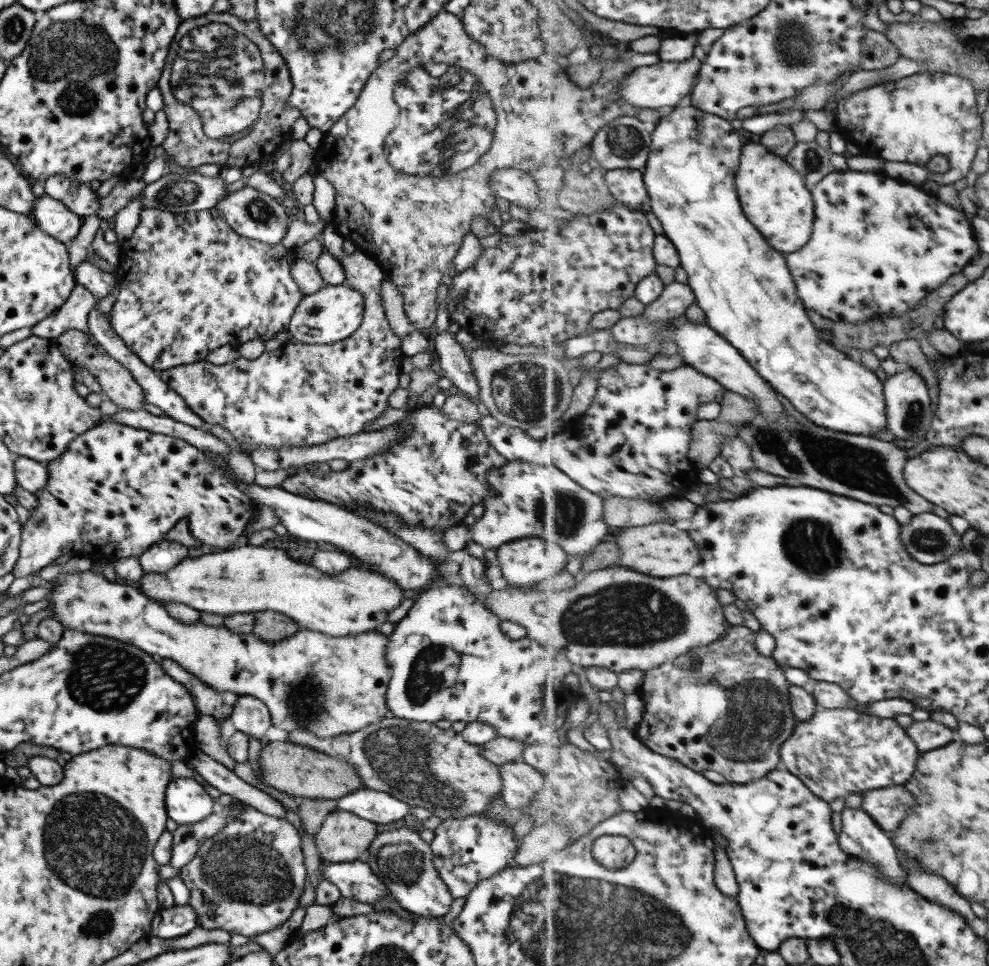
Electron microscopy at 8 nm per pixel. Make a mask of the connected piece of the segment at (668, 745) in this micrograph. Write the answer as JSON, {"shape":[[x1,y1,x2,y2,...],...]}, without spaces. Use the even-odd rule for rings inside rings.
{"shape":[[731,625,724,637,704,647,695,647,692,653,681,655,671,661,664,662,661,666,646,671,640,693,646,702,646,713,636,734,649,748,663,756,678,760,681,764,702,773,703,770,714,770,721,774,729,783,747,784,754,780,771,775,782,758,780,748,795,732,799,720,792,709,792,696,789,692,789,679,785,676,784,667,772,656,762,656,755,648,755,633,745,625]]}

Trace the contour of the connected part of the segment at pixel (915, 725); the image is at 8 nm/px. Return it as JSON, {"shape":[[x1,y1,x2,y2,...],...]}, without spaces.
{"shape":[[929,718,925,721,913,721,906,731,916,741,921,753,947,746,957,739,956,731]]}

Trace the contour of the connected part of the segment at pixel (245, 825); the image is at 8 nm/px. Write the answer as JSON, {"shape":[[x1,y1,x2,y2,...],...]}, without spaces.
{"shape":[[237,801,237,815,233,815,227,824,221,828,221,831,215,833,213,837,203,841,195,857,193,857,185,866,177,872,177,881,183,886,184,890,189,891,189,898,186,902,196,912,196,926,202,929,223,929,230,934,241,934,245,937,253,937,255,934,263,934,263,932,269,932,273,928,277,928,280,924,283,924,289,916,291,911,298,907,297,900,299,896,303,894,303,884,305,882,305,866,303,865,302,852,300,850,300,837,295,831,295,827,291,825,285,818,279,819,277,817,267,816,249,805]]}

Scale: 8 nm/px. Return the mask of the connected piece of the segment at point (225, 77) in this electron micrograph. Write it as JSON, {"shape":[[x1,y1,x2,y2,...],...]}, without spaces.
{"shape":[[226,11,209,12,180,21,179,26,175,29,175,36,169,43,169,48,167,48,165,64,163,64,163,70,155,86,160,88,163,99,161,112,165,114,168,124,168,133,161,144,161,149,171,155,180,167,195,168,201,166,201,164,217,164,221,168,235,166,242,169,254,164,265,163,283,141,290,138,291,125,300,117,300,112,296,108,286,105,292,89,292,82,287,67,275,47,263,36,255,20,239,20]]}

